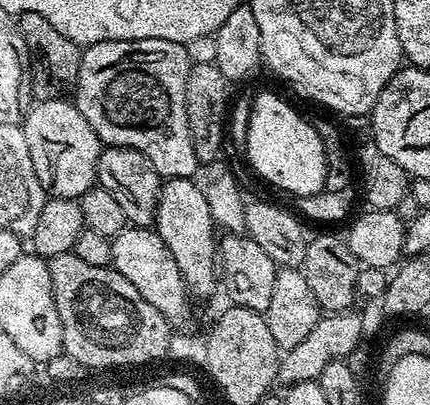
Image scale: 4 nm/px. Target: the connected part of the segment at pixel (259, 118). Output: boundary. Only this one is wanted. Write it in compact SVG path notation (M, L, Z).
M272 91L262 92L248 111L248 159L266 182L289 191L292 197L324 191L324 141L308 119L304 120L282 96Z

